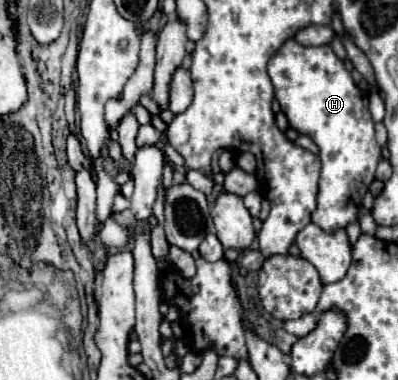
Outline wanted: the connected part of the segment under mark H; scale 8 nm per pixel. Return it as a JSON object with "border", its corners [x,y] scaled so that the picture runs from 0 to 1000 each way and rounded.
{"border":[[[726,103],[676,155],[671,192],[691,229],[691,261],[726,313],[726,329],[756,355],[776,355],[807,392],[796,550],[781,582],[817,608],[872,597],[902,571],[907,524],[942,471],[942,445],[957,418],[957,387],[942,371],[927,297],[927,250],[892,224],[882,192],[827,118],[761,129]]]}

